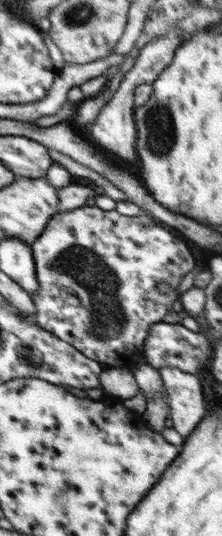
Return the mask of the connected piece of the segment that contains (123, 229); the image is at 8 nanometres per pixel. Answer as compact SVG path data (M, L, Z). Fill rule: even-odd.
M83 205L81 208L75 210L68 210L67 212L57 212L46 224L44 231L37 237L37 240L31 244L34 263L36 266L36 277L39 281L39 288L32 292L31 298L36 306L36 313L34 320L46 332L51 332L53 336L57 336L60 340L67 342L76 350L79 350L83 355L90 360L99 362L103 368L129 370L134 369L138 363L139 355L142 354L144 348L145 337L149 333L150 326L153 323L162 320L165 314L171 312L172 304L179 299L180 292L178 291L179 283L182 278L189 274L195 267L195 257L191 254L186 241L183 241L177 235L173 235L168 229L165 229L159 223L151 221L145 213L134 217L123 216L115 209L111 211L103 211L96 206ZM159 284L167 284L171 290L169 292L162 292L157 286Z

